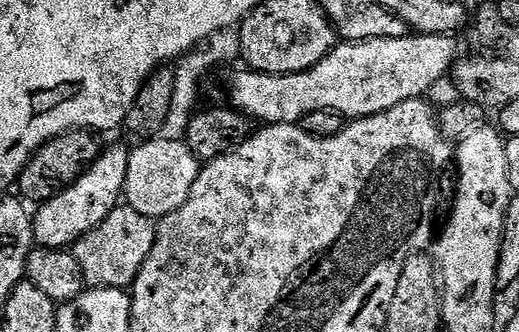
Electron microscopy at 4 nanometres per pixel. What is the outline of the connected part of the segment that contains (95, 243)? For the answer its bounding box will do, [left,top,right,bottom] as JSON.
[74,209,157,288]

